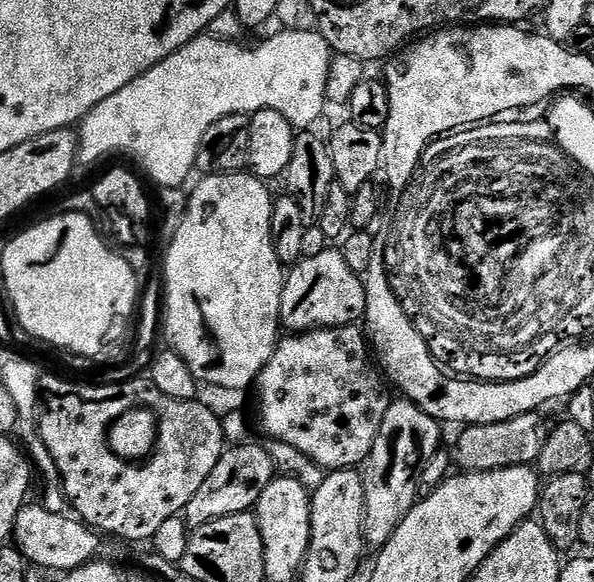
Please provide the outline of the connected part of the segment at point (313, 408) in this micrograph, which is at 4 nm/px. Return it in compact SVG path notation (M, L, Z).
M353 325L333 326L327 330L307 330L286 337L283 337L278 345L274 347L274 355L270 357L268 364L259 374L256 383L256 391L258 390L258 418L262 421L263 432L274 442L292 444L292 448L296 448L296 452L304 452L304 456L308 456L313 462L320 464L322 469L327 472L361 467L372 452L372 444L376 444L380 424L384 424L384 416L388 412L392 401L391 395L386 395L387 383L384 381L383 375L380 373L379 367L372 361L372 350L368 345L367 335L357 325Z

